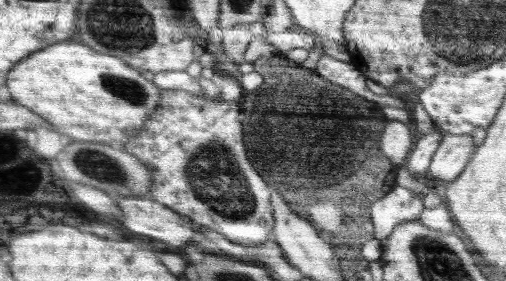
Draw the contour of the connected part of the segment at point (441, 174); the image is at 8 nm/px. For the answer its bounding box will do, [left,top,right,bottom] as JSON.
[430,133,477,183]

